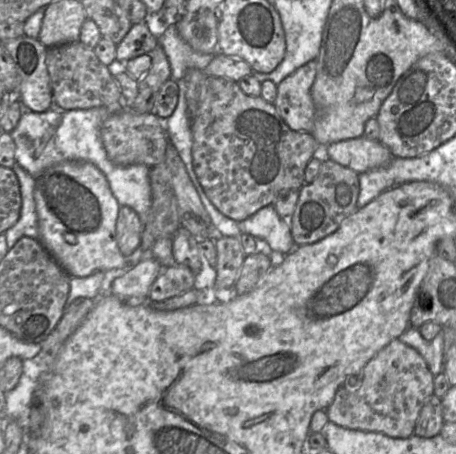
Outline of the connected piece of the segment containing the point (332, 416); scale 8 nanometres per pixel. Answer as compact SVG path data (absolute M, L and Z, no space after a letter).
M398 338L394 339L371 358L361 371L348 376L339 386L333 402L326 409L328 419L344 428L380 432L393 438L408 438L414 434L423 405L434 394L434 377L416 349Z

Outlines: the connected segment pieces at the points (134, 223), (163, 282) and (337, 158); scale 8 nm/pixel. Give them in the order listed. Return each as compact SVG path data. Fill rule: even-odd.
M120 206L116 221L116 241L121 253L129 257L141 244L142 223L128 206Z
M175 263L163 268L149 290L148 298L151 302L158 302L182 294L193 288L195 276L185 265Z
M365 137L338 141L325 147L328 159L358 174L389 165L396 157L379 141Z

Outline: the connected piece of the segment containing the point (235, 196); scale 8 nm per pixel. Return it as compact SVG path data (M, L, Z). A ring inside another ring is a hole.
M208 76L203 82L192 115L193 169L210 202L226 217L243 221L259 209L272 205L285 190L297 190L305 184L305 168L322 147L309 132L290 129L275 106L261 96L245 94L238 83L223 77Z

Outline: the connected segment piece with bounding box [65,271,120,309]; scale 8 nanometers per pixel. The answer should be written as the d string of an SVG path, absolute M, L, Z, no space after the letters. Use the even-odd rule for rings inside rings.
M96 271L85 277L70 277L70 290L65 304L66 309L79 297L96 300L101 293L109 292L107 290L109 279L120 275L117 273L117 271Z

